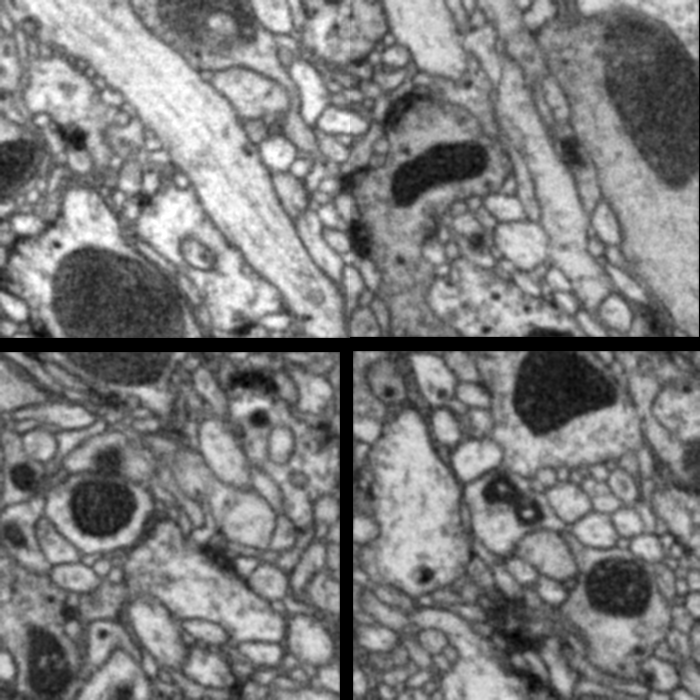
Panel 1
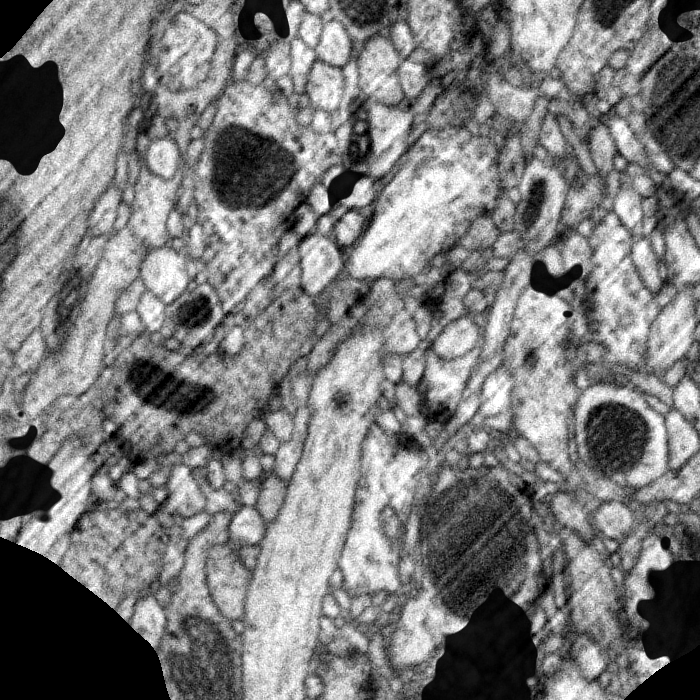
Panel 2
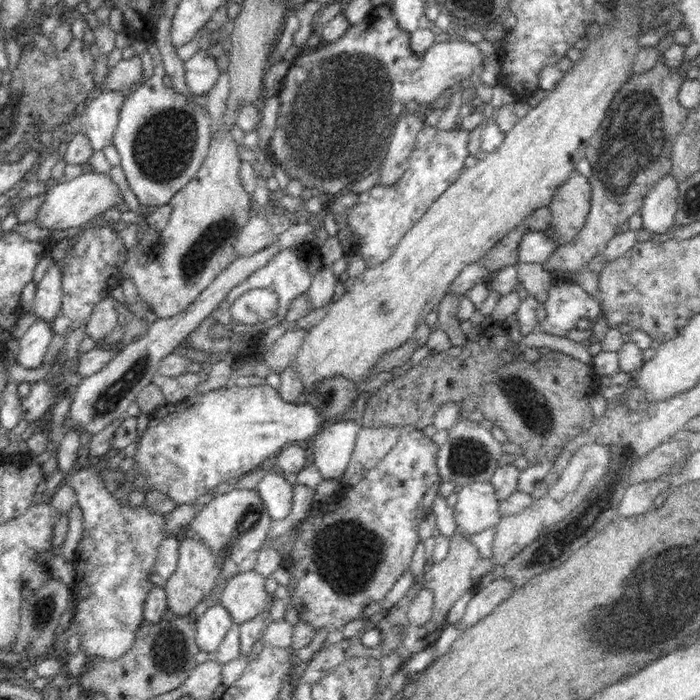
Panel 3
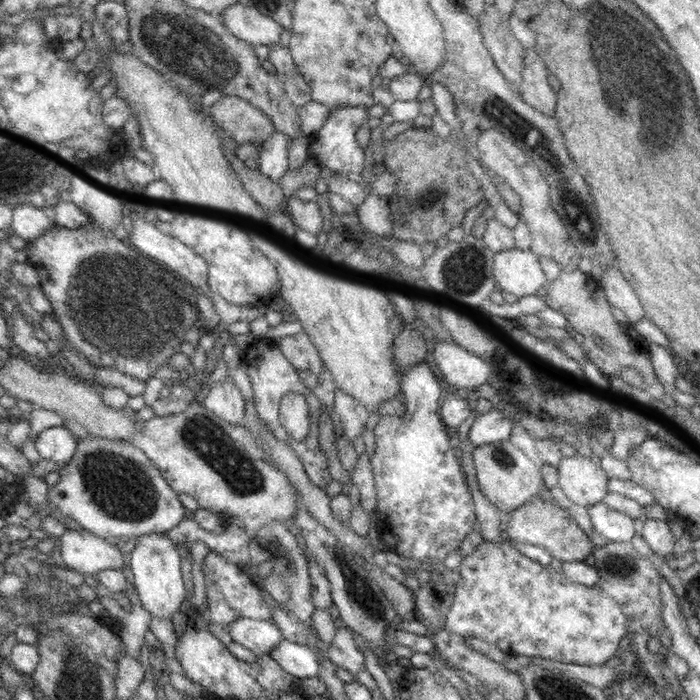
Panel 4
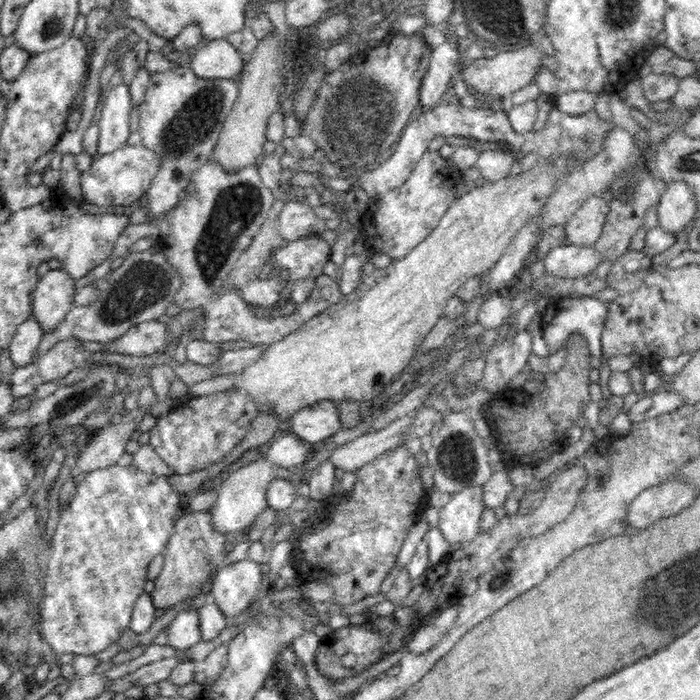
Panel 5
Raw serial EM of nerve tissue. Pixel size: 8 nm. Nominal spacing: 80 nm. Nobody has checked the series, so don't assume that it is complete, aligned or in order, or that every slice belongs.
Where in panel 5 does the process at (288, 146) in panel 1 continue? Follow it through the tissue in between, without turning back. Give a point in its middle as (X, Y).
(565, 260)

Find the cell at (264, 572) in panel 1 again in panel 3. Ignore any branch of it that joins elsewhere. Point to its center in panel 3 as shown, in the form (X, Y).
(104, 319)

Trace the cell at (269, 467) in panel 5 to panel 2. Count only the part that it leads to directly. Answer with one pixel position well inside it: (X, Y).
(373, 137)

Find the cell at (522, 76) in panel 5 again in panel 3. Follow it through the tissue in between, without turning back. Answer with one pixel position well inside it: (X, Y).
(336, 112)

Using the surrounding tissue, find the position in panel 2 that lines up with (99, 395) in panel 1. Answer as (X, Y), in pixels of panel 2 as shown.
(537, 507)

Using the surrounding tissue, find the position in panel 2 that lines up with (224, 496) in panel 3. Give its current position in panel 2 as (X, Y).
(388, 160)

